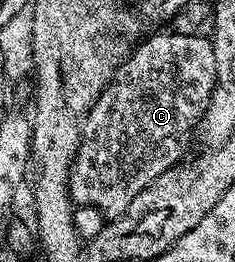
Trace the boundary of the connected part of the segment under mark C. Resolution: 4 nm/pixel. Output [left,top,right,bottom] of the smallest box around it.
[68,31,216,219]

